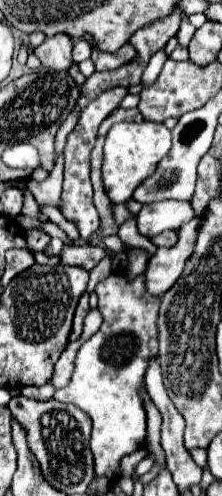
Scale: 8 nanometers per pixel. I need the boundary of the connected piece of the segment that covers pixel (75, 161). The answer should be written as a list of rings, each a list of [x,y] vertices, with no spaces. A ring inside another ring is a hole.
[[[109,89],[105,93],[101,93],[97,99],[93,99],[85,109],[83,113],[79,115],[79,123],[77,127],[69,133],[67,137],[67,143],[65,143],[65,179],[63,179],[63,193],[61,193],[61,205],[59,205],[59,211],[63,213],[63,217],[67,217],[67,221],[75,223],[81,237],[87,239],[91,237],[97,229],[99,229],[99,215],[97,215],[97,209],[91,201],[93,197],[93,187],[91,187],[91,179],[89,179],[89,153],[95,145],[95,139],[97,139],[97,129],[101,125],[101,121],[119,107],[121,99],[127,95],[127,89]]]

